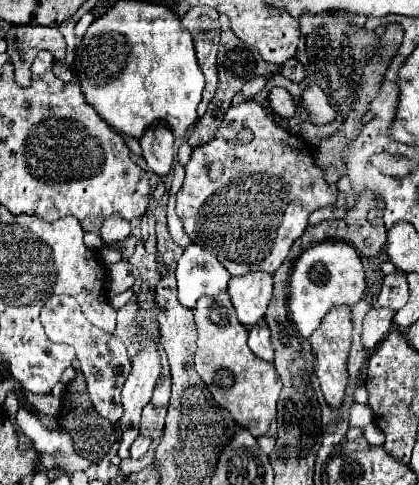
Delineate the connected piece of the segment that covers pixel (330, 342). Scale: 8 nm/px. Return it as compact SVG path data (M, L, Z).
M334 306L326 318L322 320L320 328L308 338L314 358L316 358L316 376L320 380L322 394L330 406L340 406L348 382L346 374L346 360L350 352L350 334L352 334L352 320L350 320L350 308L348 306Z

